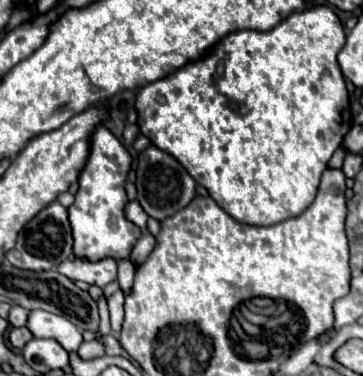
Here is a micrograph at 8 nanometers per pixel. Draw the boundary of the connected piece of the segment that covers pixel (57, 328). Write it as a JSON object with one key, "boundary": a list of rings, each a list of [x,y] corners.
{"boundary":[[[41,309],[29,313],[27,329],[37,339],[57,339],[57,343],[61,343],[65,351],[77,351],[83,341],[81,331],[73,323],[49,311],[41,311]]]}

